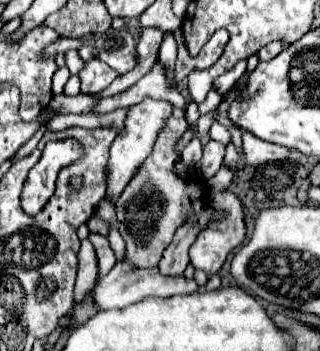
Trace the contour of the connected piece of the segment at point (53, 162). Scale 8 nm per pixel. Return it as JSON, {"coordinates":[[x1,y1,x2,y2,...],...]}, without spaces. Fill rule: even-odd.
{"coordinates":[[74,139,47,143,39,164,31,168,21,192,21,206,27,214,33,216,47,204,53,196,59,170,73,164,73,160,79,160,82,153,81,145]]}

